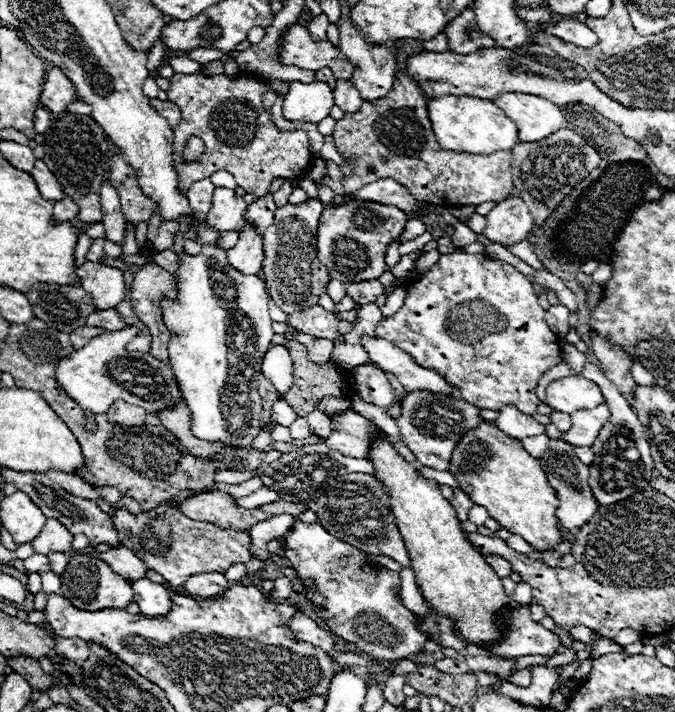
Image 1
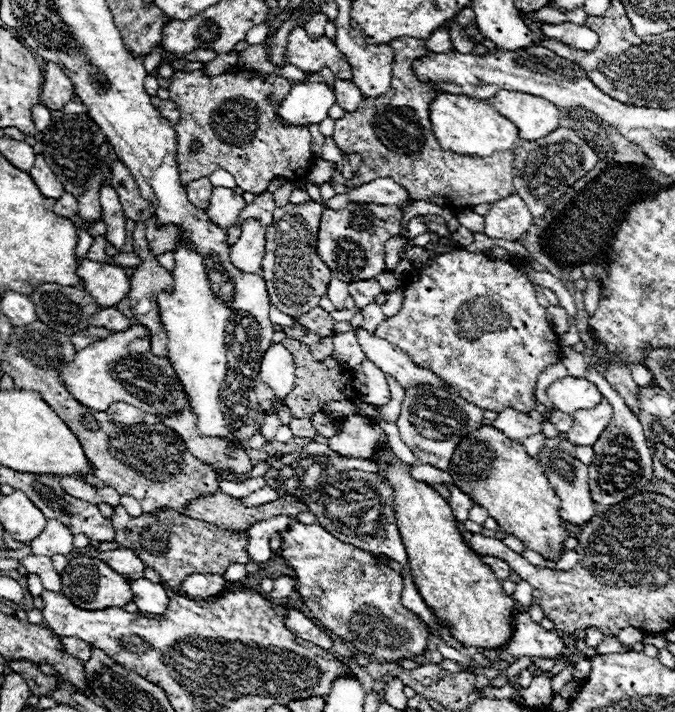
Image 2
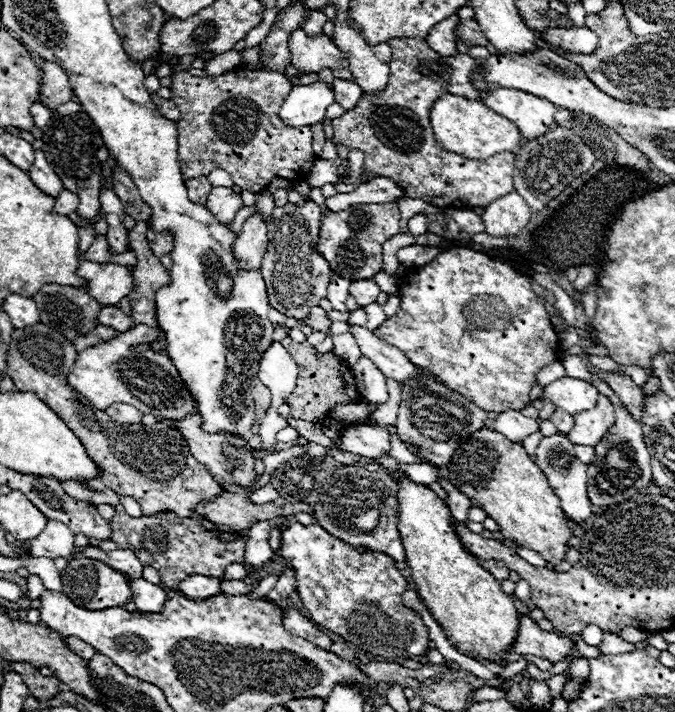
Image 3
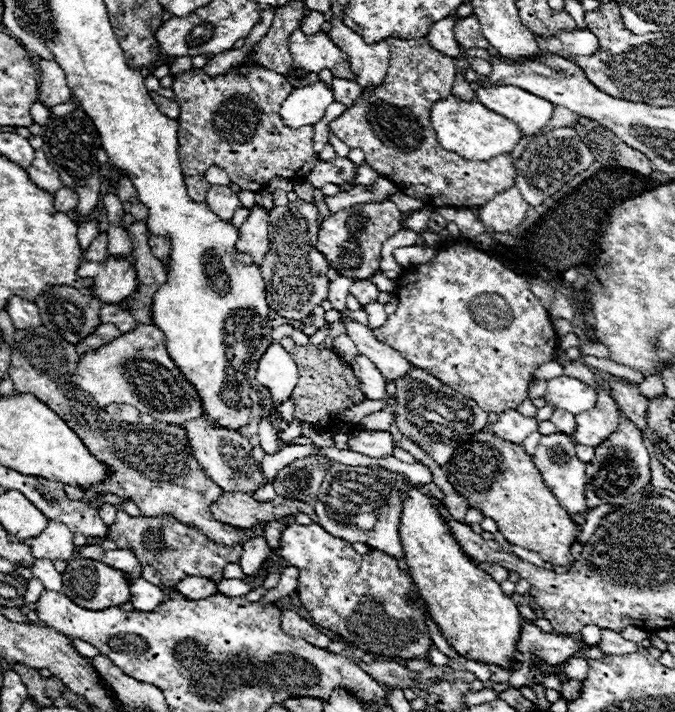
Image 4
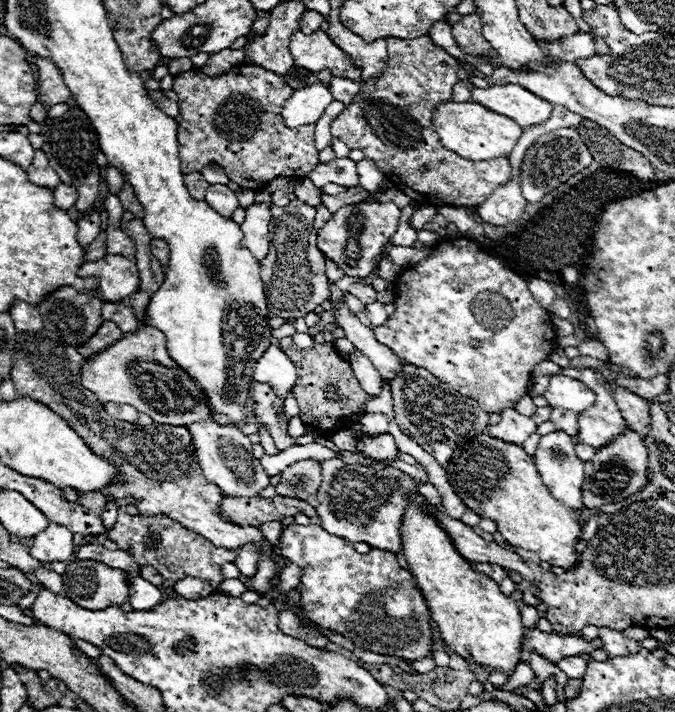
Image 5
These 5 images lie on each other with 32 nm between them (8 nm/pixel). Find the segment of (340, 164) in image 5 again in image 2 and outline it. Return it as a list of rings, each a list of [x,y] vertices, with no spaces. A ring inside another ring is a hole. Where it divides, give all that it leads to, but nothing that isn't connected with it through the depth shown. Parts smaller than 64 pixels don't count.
[[[316,158],[312,168],[310,168],[310,174],[306,174],[306,178],[316,186],[322,186],[324,182],[332,180],[332,162]]]

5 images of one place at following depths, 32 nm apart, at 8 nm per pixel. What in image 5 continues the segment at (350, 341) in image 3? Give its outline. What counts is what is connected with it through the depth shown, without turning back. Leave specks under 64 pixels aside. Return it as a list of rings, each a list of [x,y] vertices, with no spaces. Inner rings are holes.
[[[345,336],[333,341],[333,346],[336,348],[336,352],[344,358],[344,360],[348,360],[348,356],[350,356],[350,352],[354,350],[354,344],[352,344]]]

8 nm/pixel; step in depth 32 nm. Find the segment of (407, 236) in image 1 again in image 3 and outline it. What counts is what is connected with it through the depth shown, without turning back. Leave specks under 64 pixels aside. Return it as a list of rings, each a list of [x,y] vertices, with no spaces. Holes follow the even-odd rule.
[[[418,214],[414,218],[408,220],[408,232],[418,236],[418,234],[426,234],[426,216],[424,214]]]

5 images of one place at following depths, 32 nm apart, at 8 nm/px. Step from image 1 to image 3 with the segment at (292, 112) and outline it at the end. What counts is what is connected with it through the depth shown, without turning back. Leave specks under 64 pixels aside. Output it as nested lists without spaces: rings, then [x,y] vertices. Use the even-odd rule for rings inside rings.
[[[302,84],[292,86],[278,114],[286,126],[310,126],[326,118],[326,110],[330,104],[334,104],[334,92],[328,84]]]

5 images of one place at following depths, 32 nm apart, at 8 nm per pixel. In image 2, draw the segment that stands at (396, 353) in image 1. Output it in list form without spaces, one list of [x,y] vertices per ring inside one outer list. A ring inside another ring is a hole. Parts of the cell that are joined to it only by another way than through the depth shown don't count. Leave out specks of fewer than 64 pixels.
[[[366,330],[358,332],[358,344],[370,362],[374,362],[384,374],[394,376],[404,388],[414,388],[422,384],[448,388],[442,378],[438,378],[432,370],[416,366],[410,356],[406,356],[400,348],[392,346],[384,338],[376,338],[374,334],[366,334]]]

